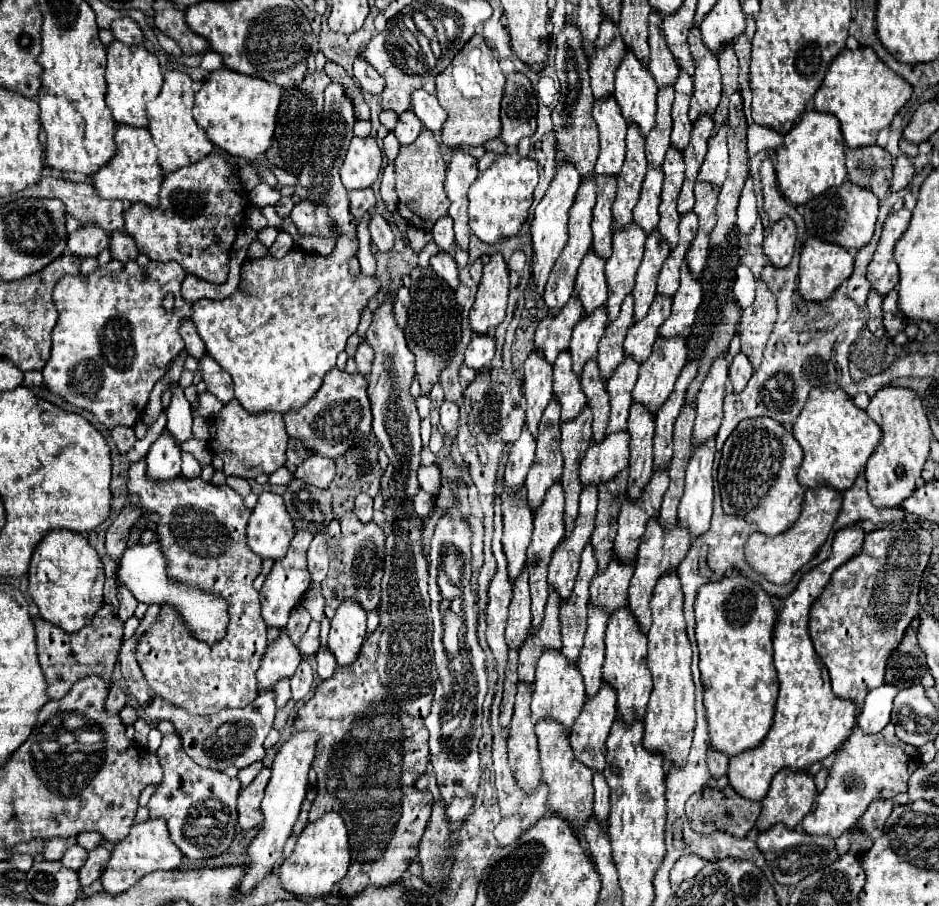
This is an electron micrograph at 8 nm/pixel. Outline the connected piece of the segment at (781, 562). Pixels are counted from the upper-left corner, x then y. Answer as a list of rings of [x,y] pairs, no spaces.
[[[830,487],[806,489],[802,513],[790,529],[786,529],[784,533],[780,533],[776,537],[766,537],[762,533],[752,533],[748,537],[746,547],[744,547],[746,563],[750,563],[750,567],[754,571],[758,571],[762,577],[766,577],[770,583],[786,585],[794,577],[794,573],[802,565],[806,565],[818,553],[818,549],[824,545],[824,541],[828,539],[828,533],[832,531],[832,525],[838,517],[840,507],[842,507],[842,493],[838,493]]]

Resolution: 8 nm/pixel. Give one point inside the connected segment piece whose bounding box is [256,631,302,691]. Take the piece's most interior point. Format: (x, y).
(281, 660)

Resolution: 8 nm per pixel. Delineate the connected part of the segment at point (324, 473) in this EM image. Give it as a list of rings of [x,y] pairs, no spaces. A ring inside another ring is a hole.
[[[312,455],[308,457],[294,473],[298,479],[302,479],[304,483],[310,483],[314,487],[326,489],[330,485],[330,481],[334,479],[334,461],[326,459],[322,455]]]

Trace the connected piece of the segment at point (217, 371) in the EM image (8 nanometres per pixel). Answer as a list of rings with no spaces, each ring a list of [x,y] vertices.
[[[206,355],[200,361],[200,371],[202,371],[202,381],[206,383],[208,391],[216,395],[224,405],[234,399],[232,377],[226,371],[222,371],[222,367],[210,355]]]

